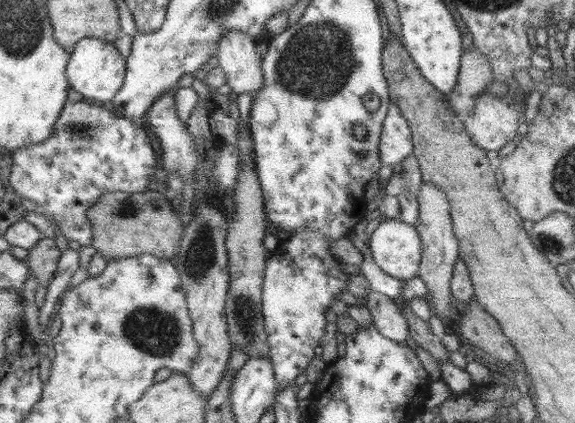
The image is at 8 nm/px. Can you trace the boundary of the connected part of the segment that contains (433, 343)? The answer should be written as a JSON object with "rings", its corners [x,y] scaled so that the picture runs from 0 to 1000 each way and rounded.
{"rings":[[[710,719],[692,730],[697,747],[704,752],[711,794],[718,799],[718,809],[725,813],[725,820],[743,830],[760,856],[772,858],[774,853],[781,853],[781,830],[767,816],[765,799],[750,787],[748,775],[743,773],[743,764],[720,745]]]}

